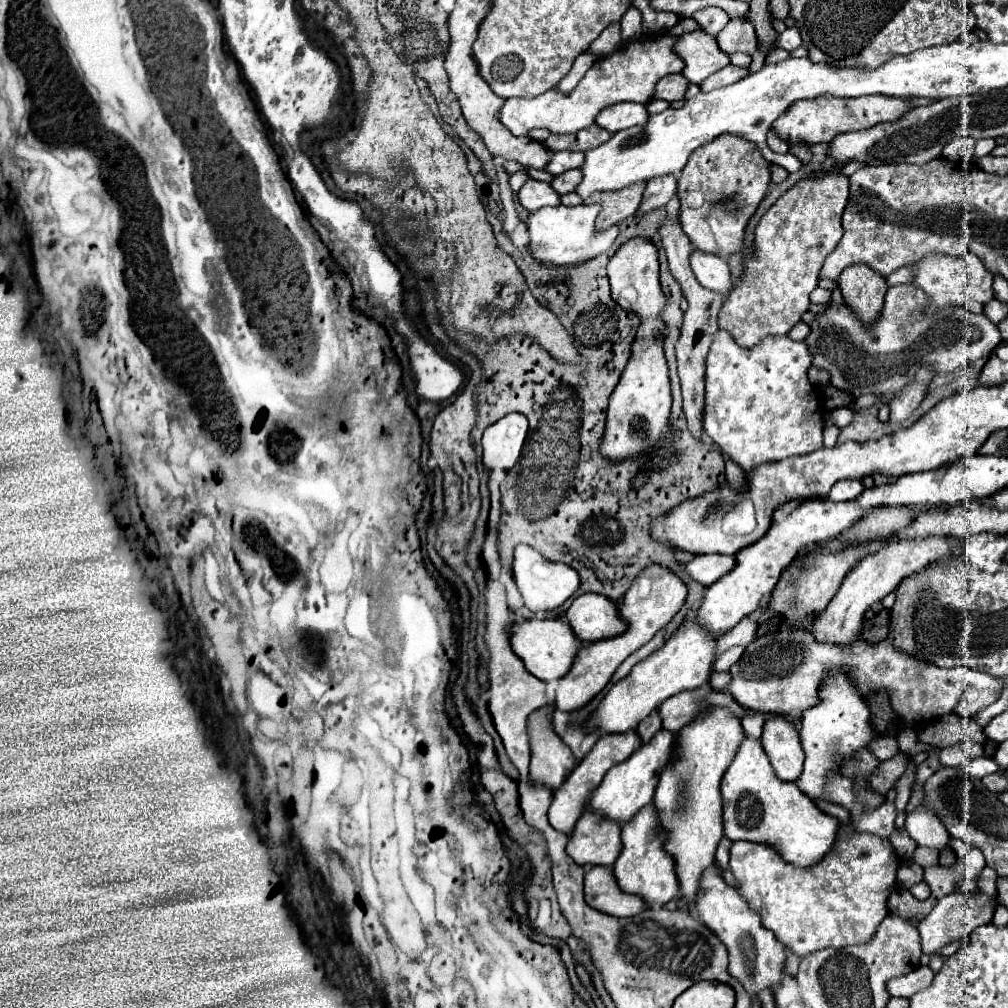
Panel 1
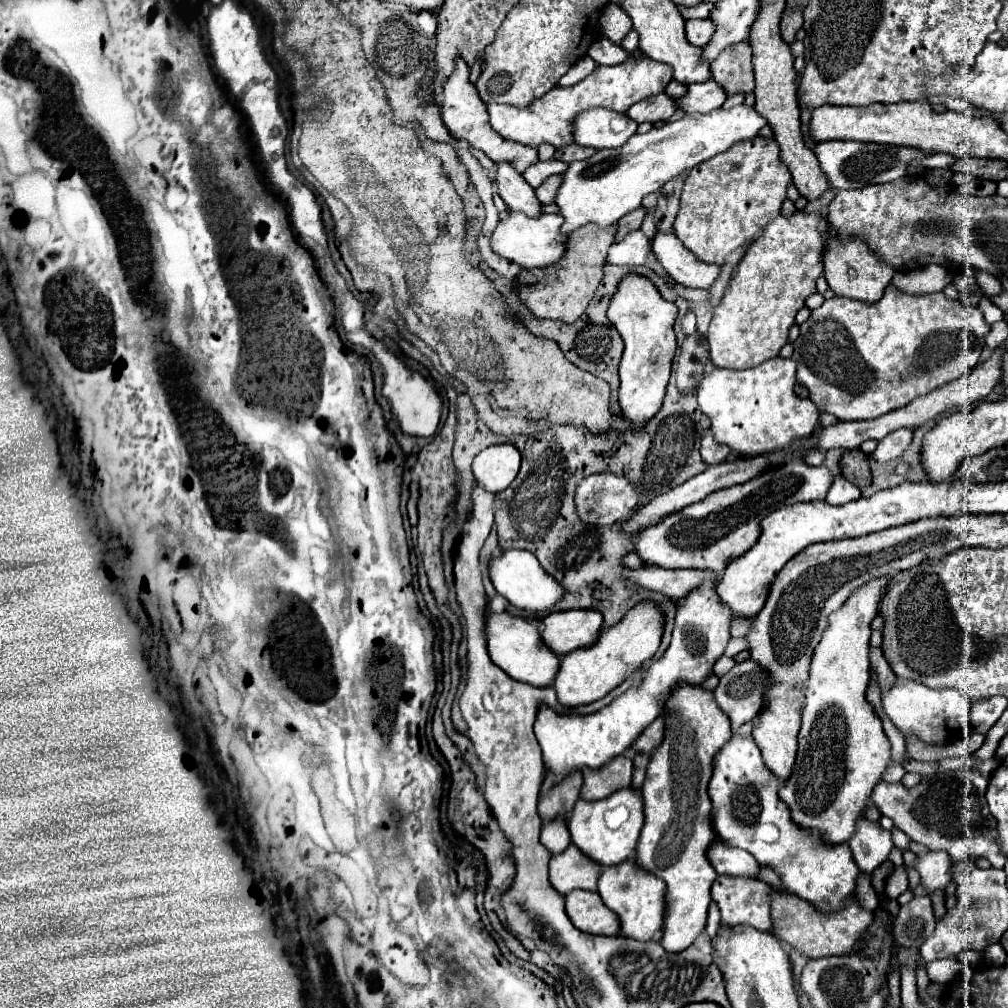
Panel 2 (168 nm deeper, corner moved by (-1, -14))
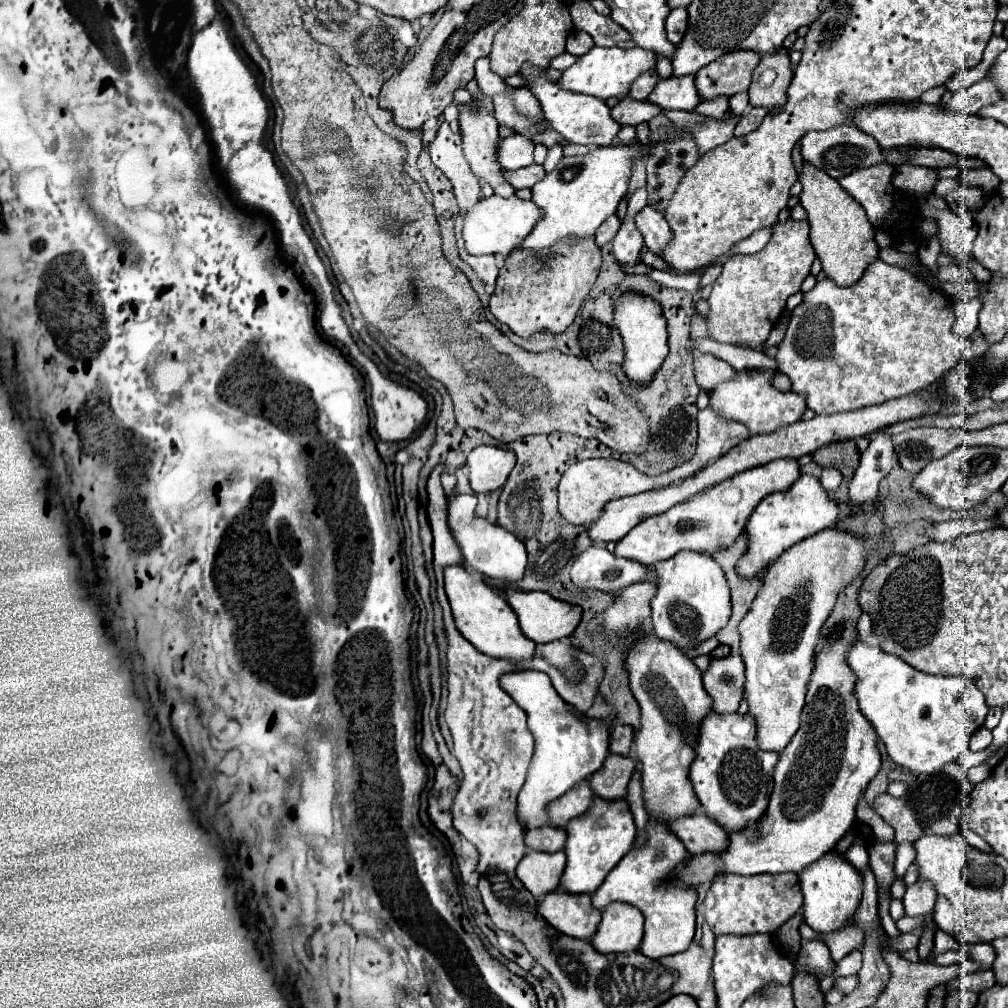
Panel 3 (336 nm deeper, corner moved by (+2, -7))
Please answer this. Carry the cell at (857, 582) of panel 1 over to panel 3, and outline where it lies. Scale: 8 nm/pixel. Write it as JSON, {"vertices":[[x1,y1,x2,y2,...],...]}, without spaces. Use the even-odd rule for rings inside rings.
{"vertices":[[853,624,841,626,833,632,831,640,821,648,815,658,815,666,811,672,811,680,807,684,805,708,801,712,801,726,787,748,781,752,779,762,773,772,773,792,769,800,769,808,765,816,755,824,755,832,735,832,731,834,731,844,725,854,703,854,693,856,687,864,677,868,677,878,685,886,699,886,707,880,713,880,721,872,731,874,783,874,783,872,801,872,807,864,819,860,823,854,835,848,835,844,847,834,847,830,855,822,855,808,859,798,863,798,869,782,877,776,881,768,881,754,877,746,877,736,867,718,861,714,853,684,855,674,847,668,847,648,851,648,851,640,857,640,857,628]]}

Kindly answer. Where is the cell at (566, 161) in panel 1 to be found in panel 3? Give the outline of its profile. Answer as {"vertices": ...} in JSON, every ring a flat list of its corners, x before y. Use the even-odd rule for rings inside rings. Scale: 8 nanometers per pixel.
{"vertices":[[513,136,499,142,499,164,505,170,525,168,533,164,533,148,535,144,525,136]]}

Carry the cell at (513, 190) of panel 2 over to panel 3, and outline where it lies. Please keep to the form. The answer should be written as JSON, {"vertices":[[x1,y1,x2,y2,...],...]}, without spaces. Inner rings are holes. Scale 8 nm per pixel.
{"vertices":[[473,98,473,102,469,106,459,106,459,124,461,124,461,136,463,136,463,152,465,158,473,170,473,174,481,180,487,182,495,194,503,196,503,198,511,198,515,196,515,188,511,188,511,184,507,184,507,180,503,180,503,168,499,168,499,160,495,160,495,144,501,140,499,132,497,132,497,120,493,118,493,114,487,114,481,104,477,102,477,98]]}

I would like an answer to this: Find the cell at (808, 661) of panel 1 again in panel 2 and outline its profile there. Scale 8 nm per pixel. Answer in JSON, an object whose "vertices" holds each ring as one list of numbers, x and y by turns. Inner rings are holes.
{"vertices":[[754,661,736,663,720,677,714,697,718,707,728,715,732,733,746,721,752,721,762,709,762,693,766,689,766,673]]}

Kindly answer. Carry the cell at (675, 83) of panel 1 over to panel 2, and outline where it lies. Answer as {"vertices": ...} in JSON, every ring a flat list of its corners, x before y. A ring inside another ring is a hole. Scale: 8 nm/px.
{"vertices":[[666,93,654,95,650,99,644,99,642,103,634,103,634,107,630,107,630,111,626,111,626,115,630,119,634,119,636,123,662,123,668,121,676,111,676,103,672,97,668,97]]}

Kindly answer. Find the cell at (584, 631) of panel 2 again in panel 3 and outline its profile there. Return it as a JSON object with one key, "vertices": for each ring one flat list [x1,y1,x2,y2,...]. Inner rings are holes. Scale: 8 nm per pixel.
{"vertices":[[507,590,507,602,515,610,523,634,529,640,537,642,537,644,569,638,573,634,573,630,579,626,579,620,583,616,579,606,555,600,549,594,545,594,545,592,515,592,515,590]]}

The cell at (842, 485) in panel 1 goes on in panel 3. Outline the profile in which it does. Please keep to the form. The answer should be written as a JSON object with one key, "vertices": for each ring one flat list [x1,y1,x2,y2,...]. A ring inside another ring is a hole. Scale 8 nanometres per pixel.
{"vertices":[[823,468,821,484,823,484,823,488,825,488,829,494,833,494,833,492,841,486,841,482,843,482,843,476,841,476,839,470,835,470,835,468]]}

